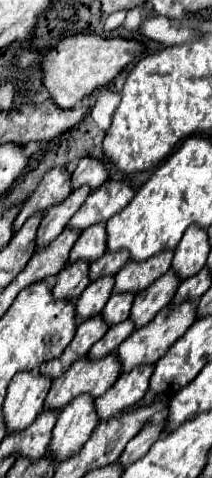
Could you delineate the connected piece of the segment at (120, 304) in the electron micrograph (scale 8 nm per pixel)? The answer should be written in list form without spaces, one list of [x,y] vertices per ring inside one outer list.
[[[112,295],[106,303],[106,307],[102,309],[102,319],[108,327],[114,327],[122,321],[128,319],[130,315],[130,307],[132,307],[132,301],[134,301],[134,295]]]

